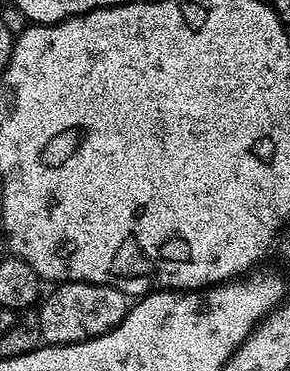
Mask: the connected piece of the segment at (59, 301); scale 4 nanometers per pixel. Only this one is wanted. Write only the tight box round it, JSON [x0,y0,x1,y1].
[37,283,129,345]

